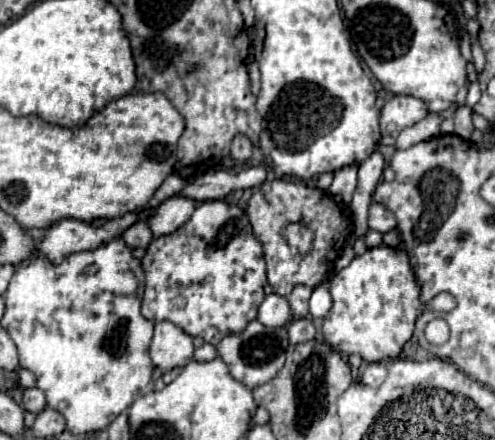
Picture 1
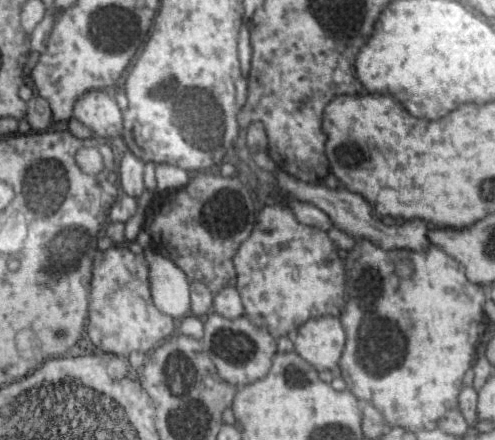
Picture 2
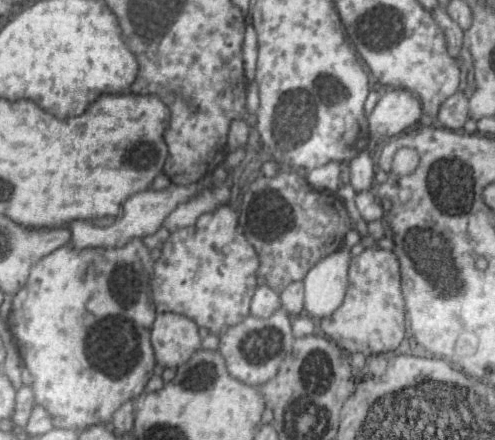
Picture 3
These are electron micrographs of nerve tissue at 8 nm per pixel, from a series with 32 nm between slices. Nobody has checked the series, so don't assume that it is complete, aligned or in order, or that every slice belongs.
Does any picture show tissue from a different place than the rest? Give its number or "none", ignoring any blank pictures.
none

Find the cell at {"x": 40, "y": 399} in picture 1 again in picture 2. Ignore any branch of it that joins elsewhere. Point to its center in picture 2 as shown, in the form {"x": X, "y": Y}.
{"x": 468, "y": 398}

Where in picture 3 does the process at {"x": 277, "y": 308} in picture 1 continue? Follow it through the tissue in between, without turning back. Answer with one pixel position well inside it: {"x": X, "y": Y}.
{"x": 265, "y": 302}

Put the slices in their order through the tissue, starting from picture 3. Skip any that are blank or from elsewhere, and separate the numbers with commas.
3, 2, 1

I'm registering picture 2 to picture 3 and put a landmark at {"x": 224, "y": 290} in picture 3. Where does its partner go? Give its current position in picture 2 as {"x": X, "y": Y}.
{"x": 270, "y": 290}

